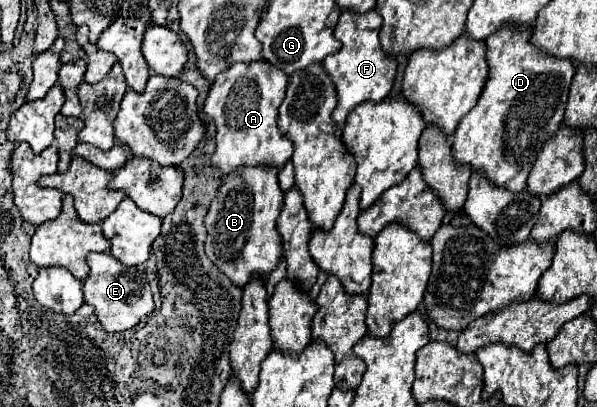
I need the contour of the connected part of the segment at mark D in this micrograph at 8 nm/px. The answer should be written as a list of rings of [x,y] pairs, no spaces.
[[[502,27],[486,39],[488,79],[474,109],[460,121],[452,157],[458,165],[468,165],[472,173],[482,173],[494,185],[508,191],[524,191],[530,167],[546,139],[558,133],[564,119],[566,99],[574,67],[566,59],[554,59],[530,45],[532,31]]]

